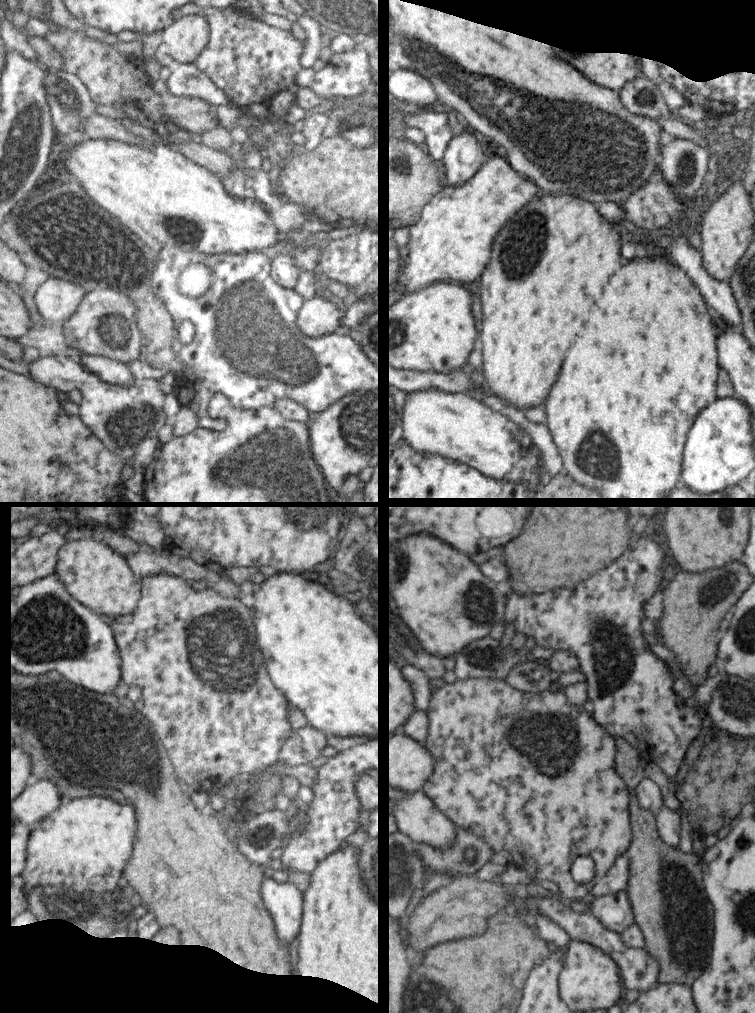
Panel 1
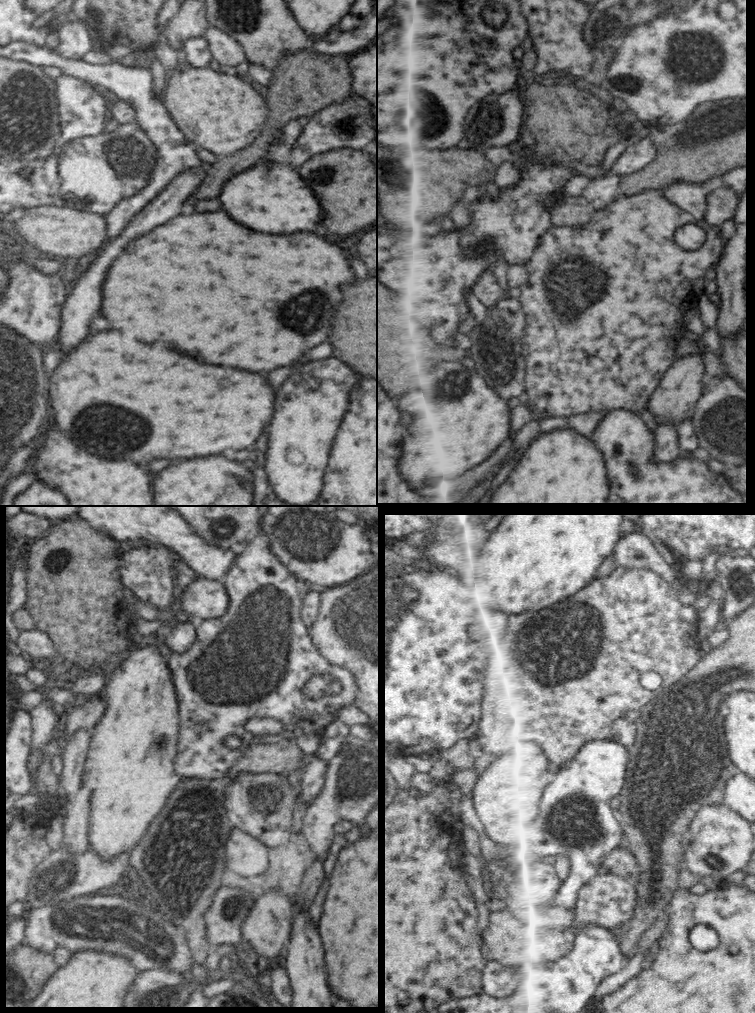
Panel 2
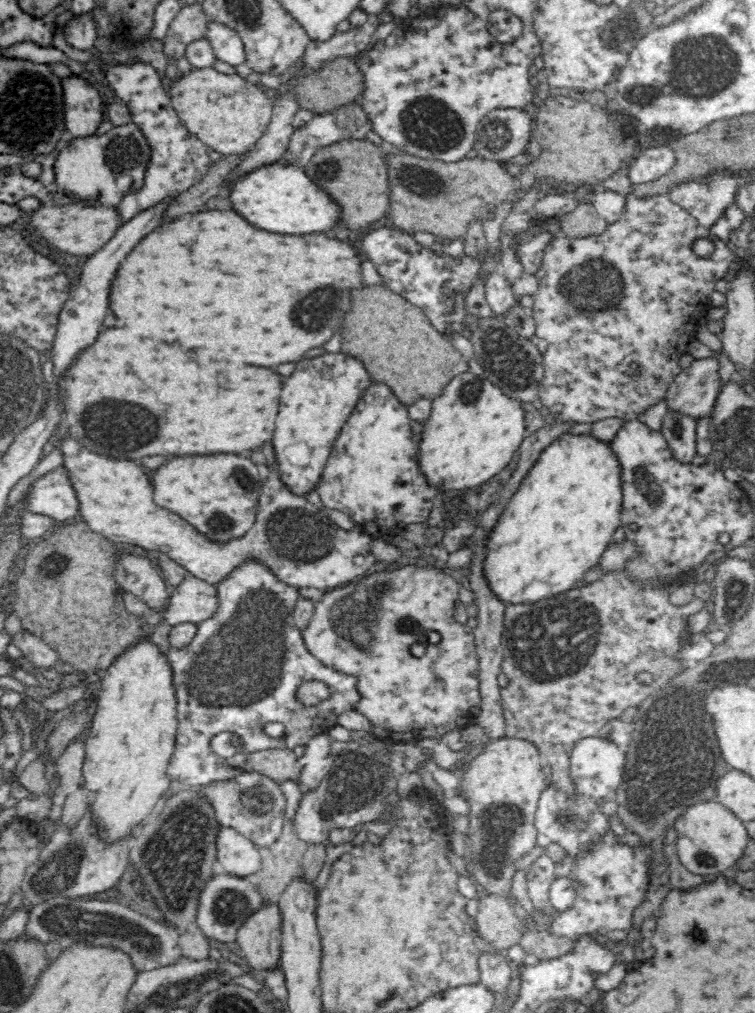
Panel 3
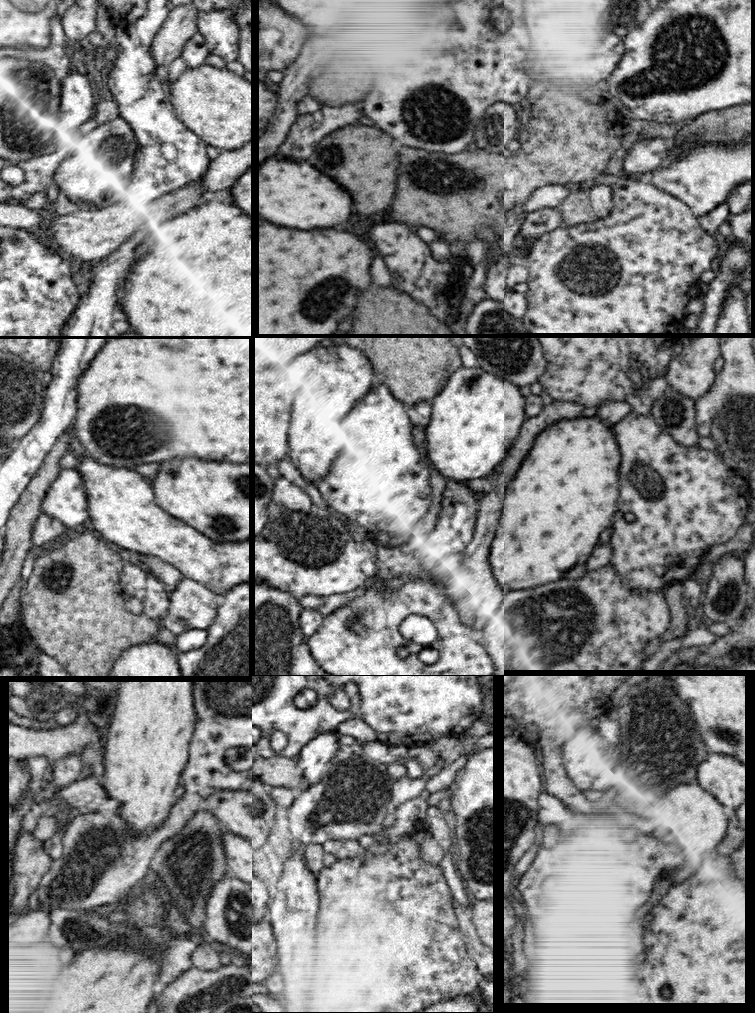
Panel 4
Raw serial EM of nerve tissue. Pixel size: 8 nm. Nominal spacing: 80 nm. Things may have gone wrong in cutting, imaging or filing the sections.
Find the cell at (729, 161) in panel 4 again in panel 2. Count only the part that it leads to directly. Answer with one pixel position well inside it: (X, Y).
(693, 197)

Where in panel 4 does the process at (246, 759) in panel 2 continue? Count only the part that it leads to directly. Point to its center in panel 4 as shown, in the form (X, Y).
(274, 771)

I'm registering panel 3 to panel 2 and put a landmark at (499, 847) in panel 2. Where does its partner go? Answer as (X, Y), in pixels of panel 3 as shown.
(490, 833)

